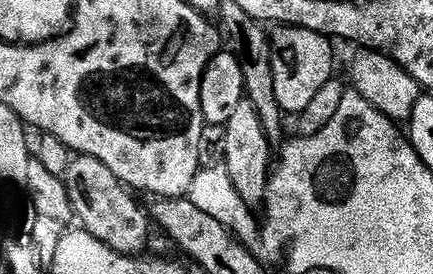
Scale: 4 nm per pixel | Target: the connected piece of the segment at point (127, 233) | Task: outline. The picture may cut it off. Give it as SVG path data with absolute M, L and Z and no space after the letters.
M81 156L80 162L75 162L74 173L80 180L80 185L84 188L84 197L88 200L88 225L87 232L106 243L114 251L127 253L129 255L143 254L143 249L148 245L148 236L154 230L153 222L150 220L150 213L135 201L133 190L129 189L123 181L118 180L114 171L106 167L93 157Z

